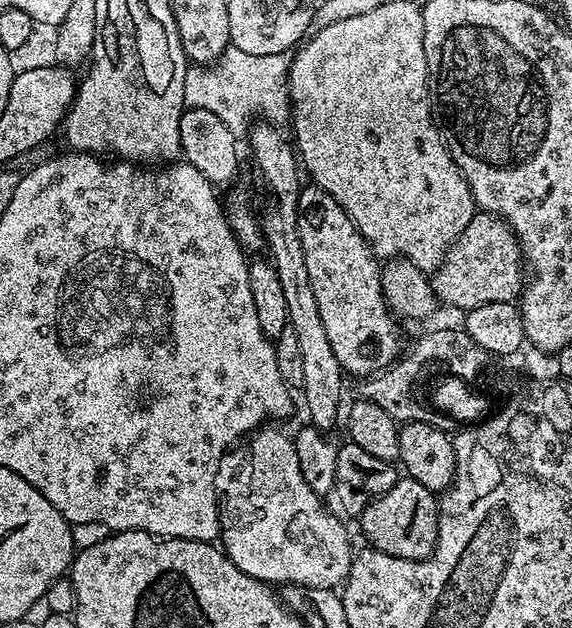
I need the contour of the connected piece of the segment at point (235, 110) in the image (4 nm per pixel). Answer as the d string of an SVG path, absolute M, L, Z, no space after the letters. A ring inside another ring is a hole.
M234 46L227 47L218 59L209 65L194 65L187 70L184 81L184 104L187 108L208 109L220 117L220 121L235 133L245 132L259 117L282 129L291 122L289 54L273 53L272 56L252 56Z

